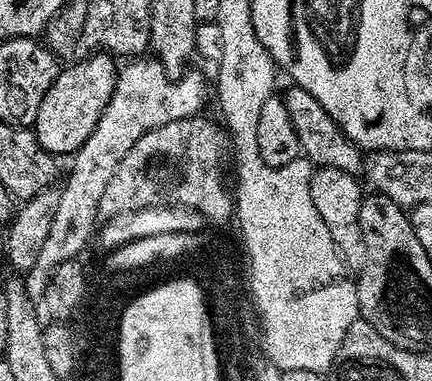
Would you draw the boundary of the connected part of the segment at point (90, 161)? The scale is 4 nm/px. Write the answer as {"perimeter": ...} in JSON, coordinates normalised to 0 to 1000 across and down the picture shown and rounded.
{"perimeter":[[[306,155],[294,163],[296,171],[275,184],[269,197],[269,226],[255,249],[255,270],[245,270],[245,291],[236,291],[236,312],[227,312],[227,333],[218,333],[218,344],[208,354],[208,365],[199,365],[199,375],[190,375],[190,386],[176,394],[164,415],[167,446],[157,454],[148,486],[137,488],[139,520],[134,522],[134,546],[125,564],[116,609],[106,625],[106,638],[97,646],[97,659],[88,669],[88,682],[79,690],[79,701],[69,701],[65,717],[53,719],[56,761],[65,766],[67,782],[100,782],[106,753],[116,743],[116,732],[125,722],[125,711],[134,701],[144,701],[144,690],[155,685],[174,685],[188,669],[185,661],[204,643],[204,630],[215,627],[227,601],[229,525],[243,507],[245,480],[252,478],[264,444],[273,438],[275,423],[301,386],[329,360],[329,354],[347,341],[363,336],[368,328],[384,325],[394,315],[412,315],[424,307],[451,307],[465,294],[463,286],[472,276],[472,252],[484,249],[486,223],[472,215],[472,202],[463,192],[428,189],[414,207],[391,202],[389,192],[375,176],[375,165],[359,155],[345,160],[324,160],[333,155]]]}

